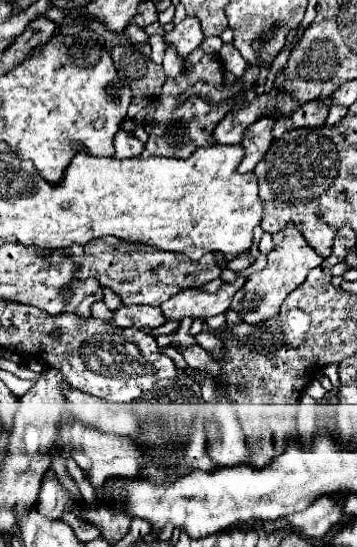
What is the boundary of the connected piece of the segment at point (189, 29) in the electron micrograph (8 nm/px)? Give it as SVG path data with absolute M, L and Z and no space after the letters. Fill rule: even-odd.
M186 16L180 24L176 24L170 32L164 34L164 42L176 50L180 60L186 60L188 54L202 44L202 40L204 34L196 16Z

